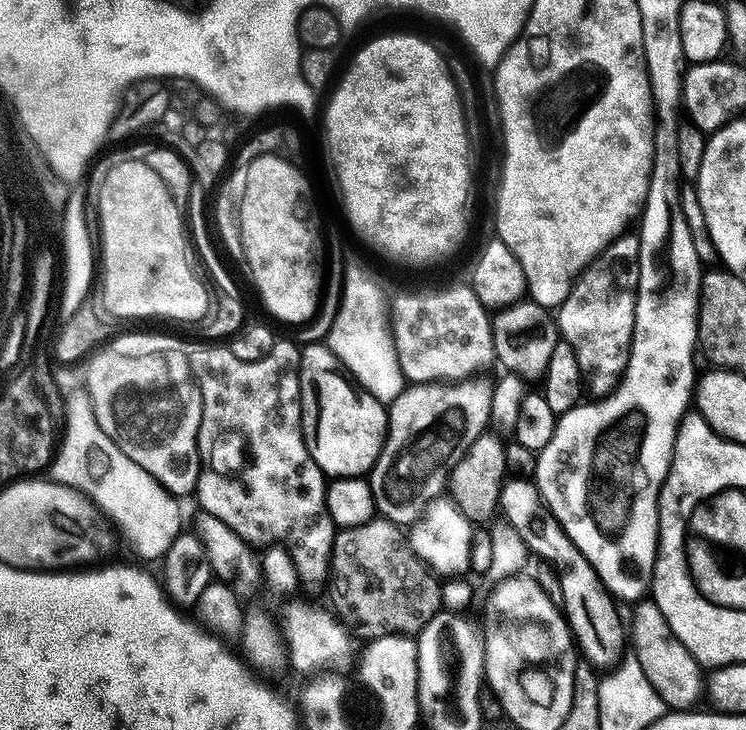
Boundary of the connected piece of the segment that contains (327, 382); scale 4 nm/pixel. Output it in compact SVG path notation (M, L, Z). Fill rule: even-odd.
M308 346L303 349L302 356L306 361L306 372L312 375L312 384L315 397L327 395L330 399L329 413L320 421L320 447L319 453L323 453L325 463L323 467L336 478L360 478L376 464L380 451L384 448L384 439L388 436L388 412L383 408L381 397L372 395L367 388L361 386L355 379L348 380L349 373L342 367L335 351L328 350L323 356L319 347Z

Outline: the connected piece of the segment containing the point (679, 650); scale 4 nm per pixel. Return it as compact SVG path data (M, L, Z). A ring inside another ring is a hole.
M645 598L635 605L636 613L632 616L630 636L636 647L634 658L642 666L650 686L663 698L665 705L672 710L688 710L706 688L706 676L700 672L702 665L686 650L684 643L670 630L662 610L658 610L655 600Z

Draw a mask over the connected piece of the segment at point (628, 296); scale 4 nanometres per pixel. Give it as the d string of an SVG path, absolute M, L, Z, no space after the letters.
M625 234L613 242L601 256L596 257L579 276L572 292L564 299L558 315L568 320L567 343L576 352L579 367L592 375L596 388L615 389L630 365L636 330L636 294L640 286L641 241Z

